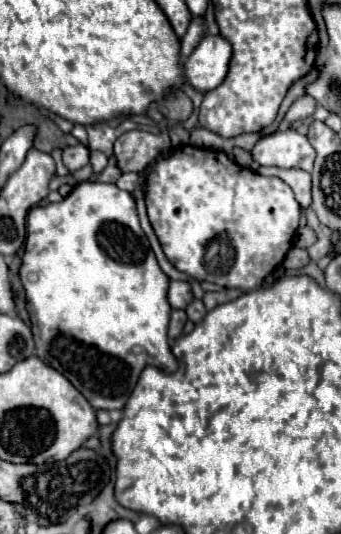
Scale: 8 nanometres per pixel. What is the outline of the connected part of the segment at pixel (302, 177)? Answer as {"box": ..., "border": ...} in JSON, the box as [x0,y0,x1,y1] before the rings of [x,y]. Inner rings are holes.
{"box":[259,167,311,207],"border":[[[259,167],[261,175],[275,175],[283,179],[295,193],[301,207],[311,203],[311,175],[303,169],[281,169],[281,167]]]}

